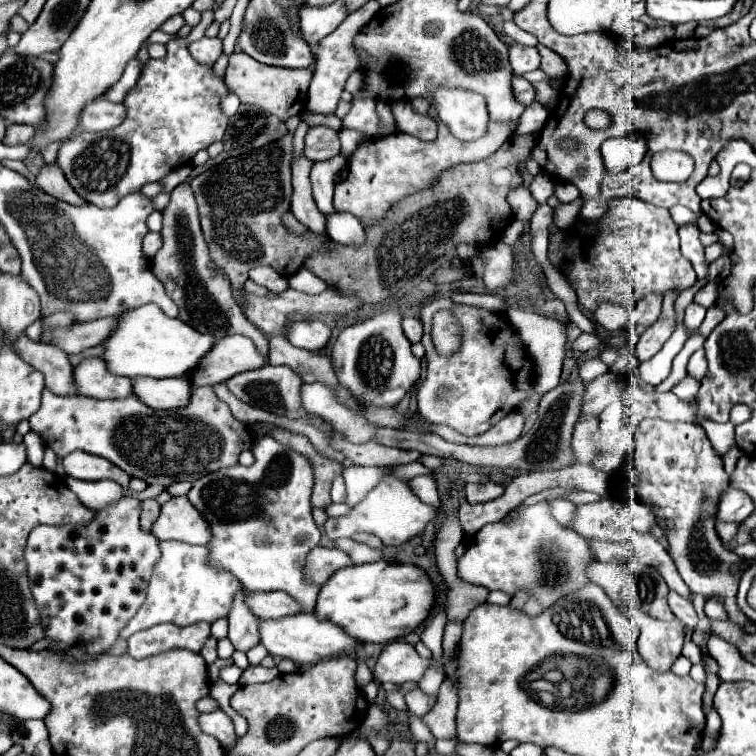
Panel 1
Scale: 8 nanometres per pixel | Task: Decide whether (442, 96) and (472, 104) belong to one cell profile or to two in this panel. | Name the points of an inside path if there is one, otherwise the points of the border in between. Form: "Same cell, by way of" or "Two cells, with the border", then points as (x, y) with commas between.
Same cell, by way of (457, 96)

